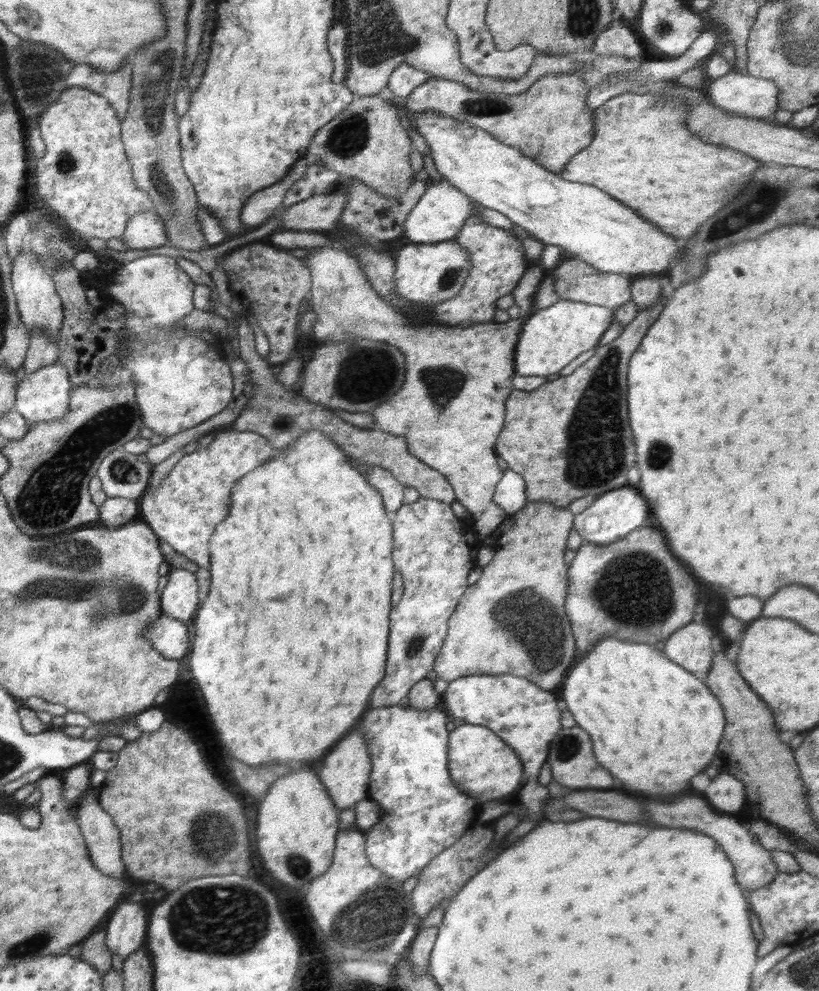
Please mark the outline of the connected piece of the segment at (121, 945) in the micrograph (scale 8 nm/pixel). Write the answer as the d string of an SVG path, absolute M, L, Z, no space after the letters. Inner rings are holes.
M128 900L117 904L105 930L110 952L121 956L123 962L128 955L136 954L148 937L148 919L142 904Z

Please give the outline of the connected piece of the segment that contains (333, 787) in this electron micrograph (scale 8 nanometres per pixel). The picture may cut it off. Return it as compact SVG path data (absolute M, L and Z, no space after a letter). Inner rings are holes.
M360 729L348 732L325 755L324 760L322 760L319 779L322 781L323 786L326 787L339 812L350 808L362 799L369 798L369 772L371 771L372 763L366 739L363 739L363 732Z

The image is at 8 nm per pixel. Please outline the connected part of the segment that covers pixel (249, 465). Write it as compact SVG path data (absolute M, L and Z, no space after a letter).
M234 428L218 432L213 442L206 447L196 447L191 453L180 458L154 492L146 492L146 496L139 501L144 522L160 540L168 543L182 557L198 564L199 567L208 568L208 540L216 524L228 516L228 496L232 486L246 472L264 464L264 460L269 459L272 448L270 441L257 432L239 431Z

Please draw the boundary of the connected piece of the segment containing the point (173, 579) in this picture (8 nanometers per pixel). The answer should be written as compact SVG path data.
M173 568L168 574L168 582L160 591L162 614L187 623L199 609L198 583L194 572Z

